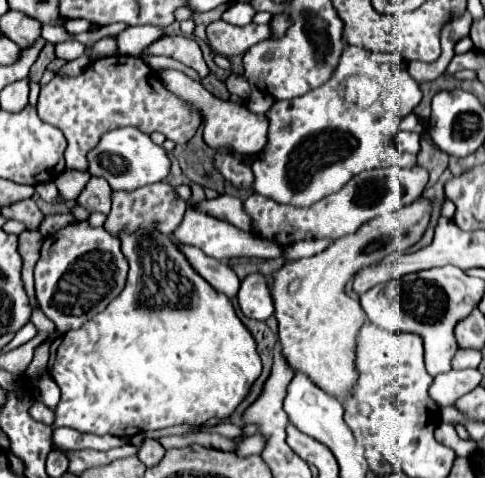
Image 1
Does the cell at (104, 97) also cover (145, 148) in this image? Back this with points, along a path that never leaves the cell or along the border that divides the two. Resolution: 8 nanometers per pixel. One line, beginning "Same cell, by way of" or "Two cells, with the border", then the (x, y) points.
Two cells, with the border (87, 171), (87, 153), (98, 144), (106, 132), (116, 128), (133, 126), (150, 135)

